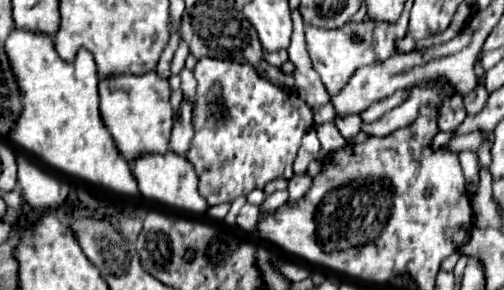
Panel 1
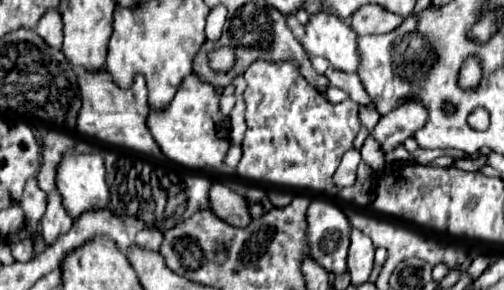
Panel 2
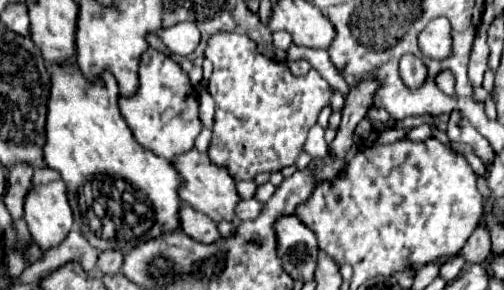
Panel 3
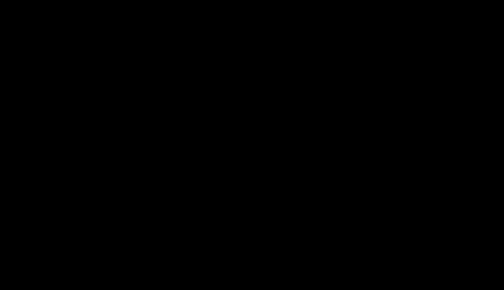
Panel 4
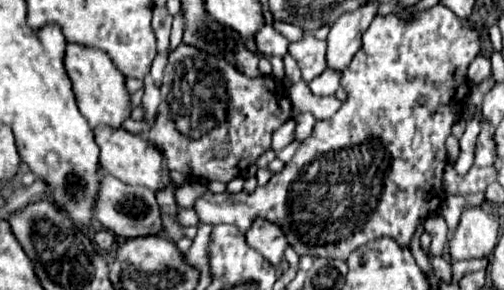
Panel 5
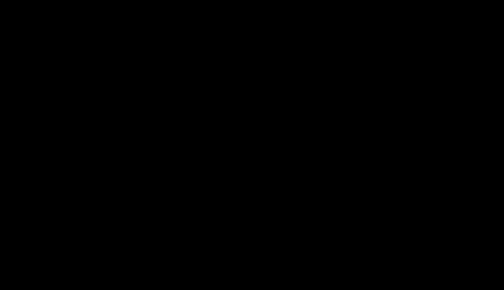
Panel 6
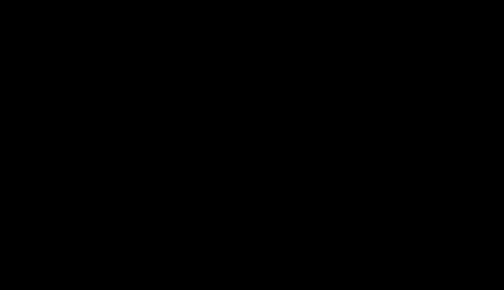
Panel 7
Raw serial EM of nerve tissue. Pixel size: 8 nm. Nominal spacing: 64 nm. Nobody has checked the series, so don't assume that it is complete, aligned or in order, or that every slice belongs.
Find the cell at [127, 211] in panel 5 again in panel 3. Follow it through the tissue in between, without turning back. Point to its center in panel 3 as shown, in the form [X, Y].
[197, 226]

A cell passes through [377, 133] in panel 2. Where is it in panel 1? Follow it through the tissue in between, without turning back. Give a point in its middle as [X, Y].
[454, 60]

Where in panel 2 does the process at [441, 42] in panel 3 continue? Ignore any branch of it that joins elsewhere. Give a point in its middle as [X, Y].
[471, 74]

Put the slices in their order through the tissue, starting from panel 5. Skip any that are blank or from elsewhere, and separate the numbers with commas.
5, 1, 2, 3

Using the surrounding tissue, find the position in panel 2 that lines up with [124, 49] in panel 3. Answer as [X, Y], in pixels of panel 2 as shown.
[161, 70]

